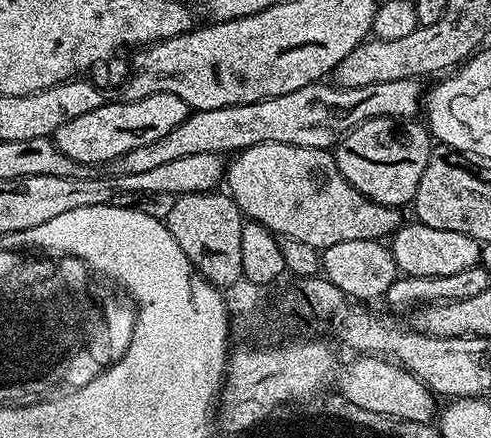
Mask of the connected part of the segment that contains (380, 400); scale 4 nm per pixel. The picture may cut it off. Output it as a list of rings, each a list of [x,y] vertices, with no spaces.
[[[361,355],[356,359],[358,361],[351,362],[349,370],[341,377],[339,392],[342,397],[355,403],[355,407],[363,407],[367,411],[408,421],[432,422],[434,420],[439,409],[438,398],[433,390],[423,384],[414,373],[407,372],[396,361],[391,361],[387,357]]]

